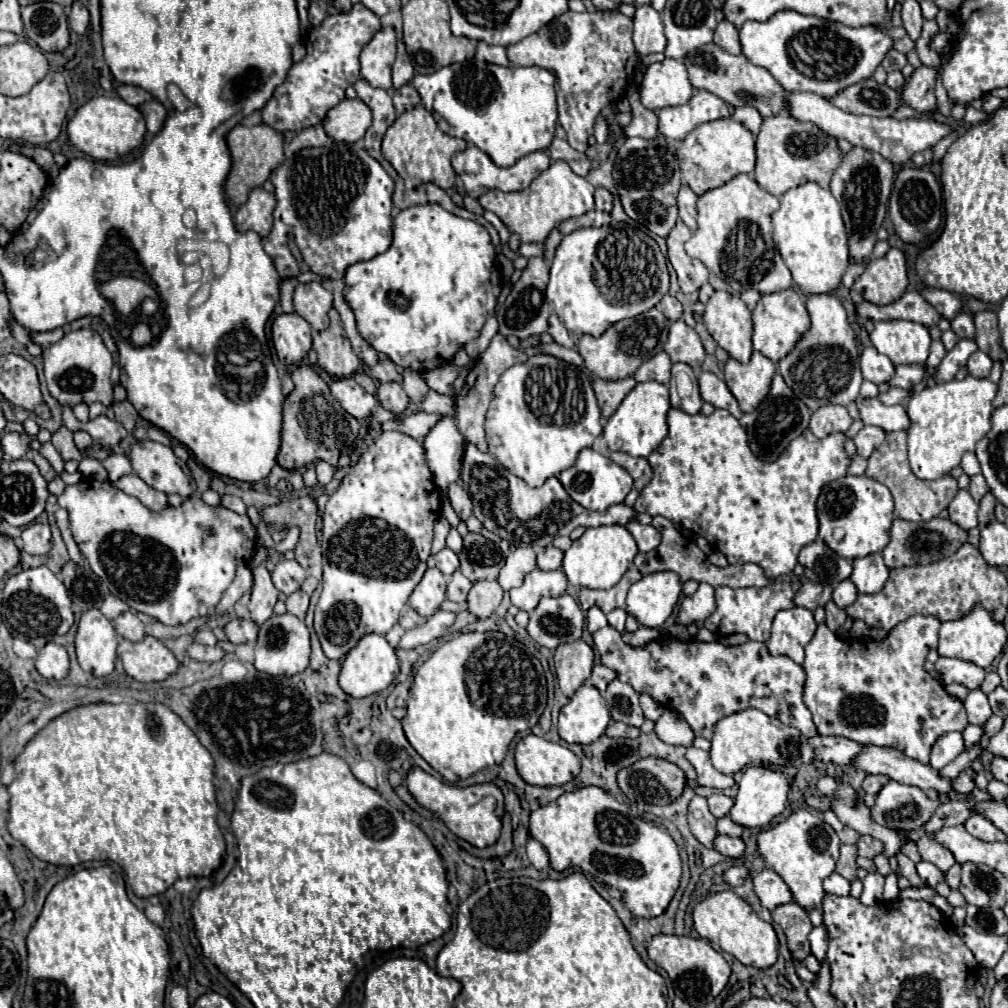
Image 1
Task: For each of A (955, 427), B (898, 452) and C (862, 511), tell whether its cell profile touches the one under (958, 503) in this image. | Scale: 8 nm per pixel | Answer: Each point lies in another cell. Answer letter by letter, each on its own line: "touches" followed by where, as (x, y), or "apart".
A: apart
B: touches (952, 499)
C: apart

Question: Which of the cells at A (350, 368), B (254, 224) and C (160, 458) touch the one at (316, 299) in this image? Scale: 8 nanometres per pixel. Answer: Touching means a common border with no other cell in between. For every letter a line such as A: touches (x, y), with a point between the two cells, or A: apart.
A: touches (328, 322)
B: apart
C: apart

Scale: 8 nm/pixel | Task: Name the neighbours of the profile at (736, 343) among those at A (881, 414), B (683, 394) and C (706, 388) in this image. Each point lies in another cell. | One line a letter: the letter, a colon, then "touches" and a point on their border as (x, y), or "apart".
A: apart
B: apart
C: apart

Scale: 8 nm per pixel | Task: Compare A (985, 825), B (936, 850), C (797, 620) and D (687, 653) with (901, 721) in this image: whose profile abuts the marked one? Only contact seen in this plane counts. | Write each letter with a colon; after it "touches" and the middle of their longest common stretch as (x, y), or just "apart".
A: apart
B: apart
C: touches (808, 643)
D: touches (804, 703)

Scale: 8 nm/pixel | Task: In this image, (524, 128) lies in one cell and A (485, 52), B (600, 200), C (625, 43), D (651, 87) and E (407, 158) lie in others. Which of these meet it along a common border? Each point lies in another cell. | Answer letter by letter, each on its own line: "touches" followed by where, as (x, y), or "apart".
A: touches (496, 64)
B: apart
C: touches (554, 83)
D: apart
E: touches (461, 138)

